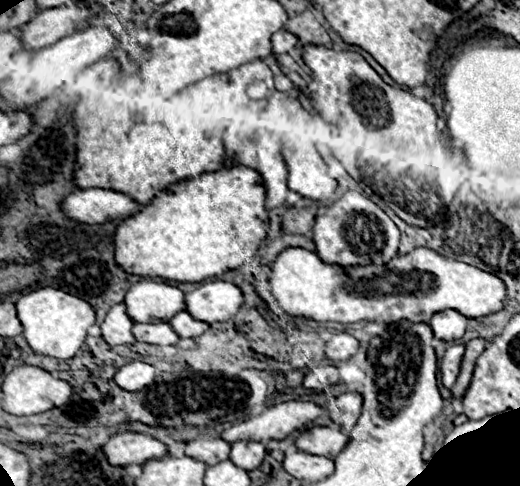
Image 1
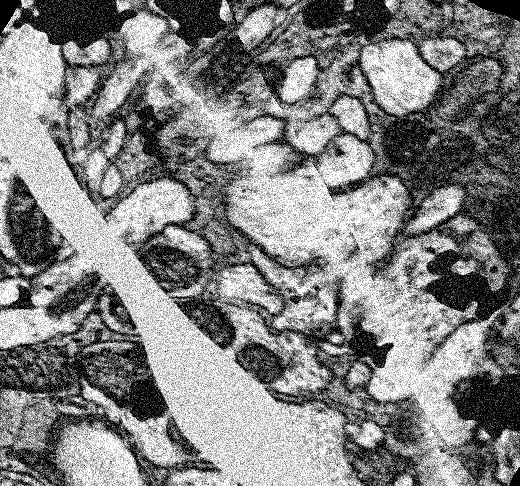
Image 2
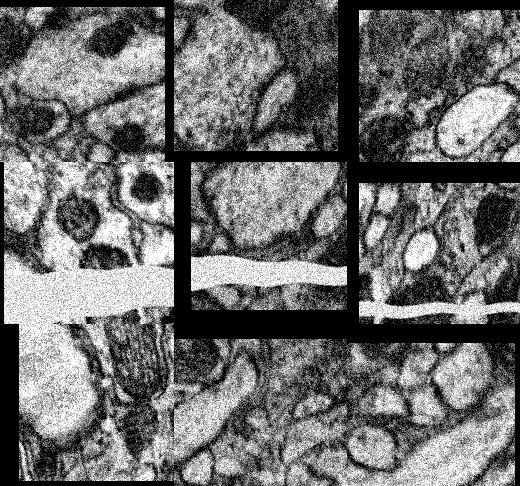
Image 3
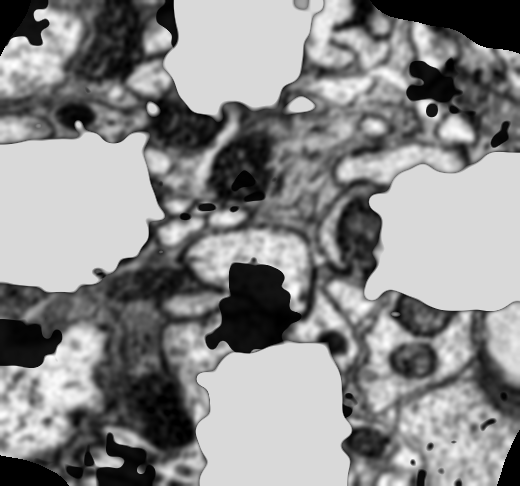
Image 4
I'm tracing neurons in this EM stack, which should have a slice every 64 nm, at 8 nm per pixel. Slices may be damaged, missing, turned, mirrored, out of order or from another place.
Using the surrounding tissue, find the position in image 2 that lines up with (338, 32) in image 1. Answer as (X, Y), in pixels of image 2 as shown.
(327, 403)

